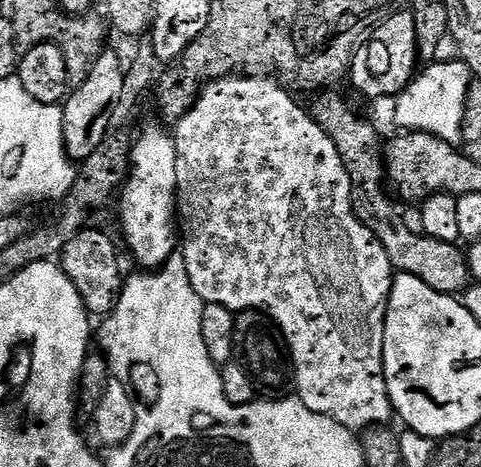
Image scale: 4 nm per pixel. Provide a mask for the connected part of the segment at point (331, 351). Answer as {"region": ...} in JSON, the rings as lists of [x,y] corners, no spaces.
{"region":[[[228,76],[226,80],[213,80],[199,93],[199,97],[195,100],[195,105],[174,125],[173,135],[175,137],[175,149],[177,150],[177,212],[181,217],[181,255],[185,262],[185,270],[189,274],[189,282],[193,286],[193,290],[203,299],[204,304],[225,306],[230,312],[236,314],[248,310],[265,310],[267,315],[279,325],[280,330],[283,332],[283,337],[287,340],[287,346],[291,353],[293,384],[296,389],[299,387],[299,392],[297,392],[298,399],[302,400],[304,406],[309,410],[313,410],[314,412],[321,410],[323,415],[339,421],[339,423],[352,430],[366,430],[376,426],[383,426],[388,423],[387,419],[392,419],[393,416],[391,399],[389,398],[389,390],[387,389],[387,379],[383,376],[385,318],[387,317],[387,303],[389,302],[391,281],[393,279],[393,269],[389,262],[389,254],[385,254],[385,246],[381,246],[379,239],[355,216],[355,211],[351,205],[351,179],[347,173],[345,162],[333,142],[333,138],[329,138],[329,134],[325,134],[325,130],[321,130],[321,126],[311,116],[310,111],[308,111],[304,105],[302,108],[290,94],[292,95],[282,83],[262,76]]]}

